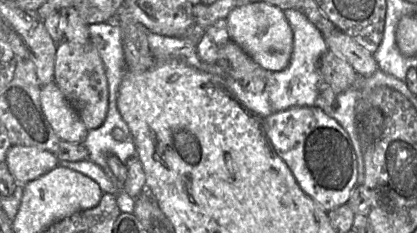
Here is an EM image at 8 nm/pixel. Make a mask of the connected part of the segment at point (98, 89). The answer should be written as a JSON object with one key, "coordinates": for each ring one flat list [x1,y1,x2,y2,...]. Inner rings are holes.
{"coordinates":[[64,39,57,44,54,81,89,131,103,124,109,103,108,81,103,61,91,40,78,44]]}

